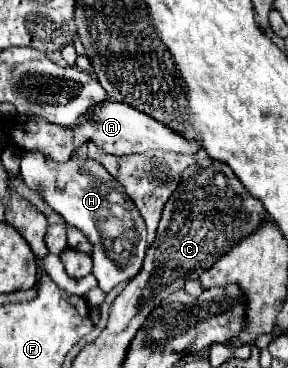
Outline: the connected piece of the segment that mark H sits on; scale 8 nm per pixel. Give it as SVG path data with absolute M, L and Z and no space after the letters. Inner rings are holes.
M40 153L22 155L22 179L32 191L40 191L46 203L62 215L62 219L80 229L94 245L92 251L92 275L102 291L112 291L118 283L130 281L142 269L146 255L146 223L124 193L124 187L96 161L72 157L66 163L44 159ZM116 197L126 197L126 209L116 205Z

